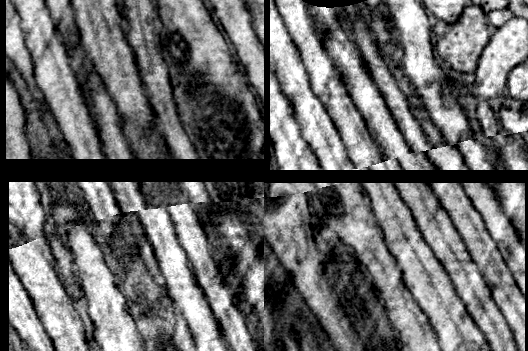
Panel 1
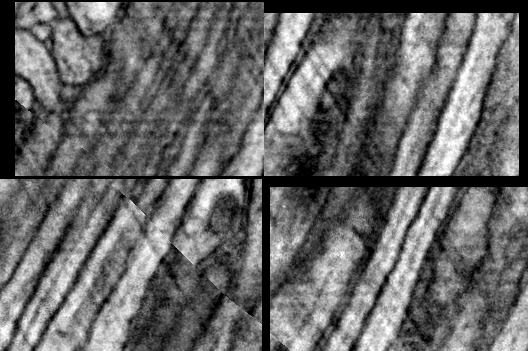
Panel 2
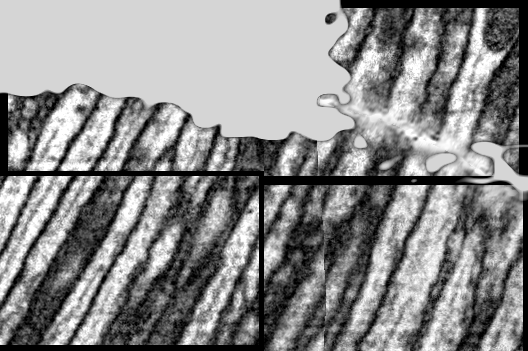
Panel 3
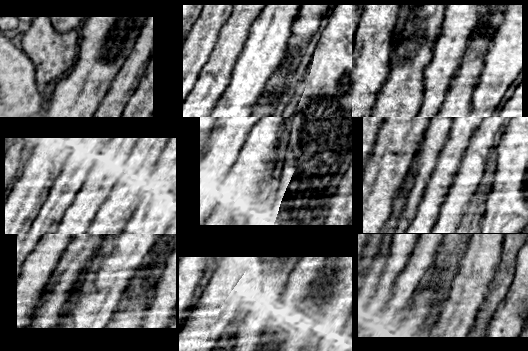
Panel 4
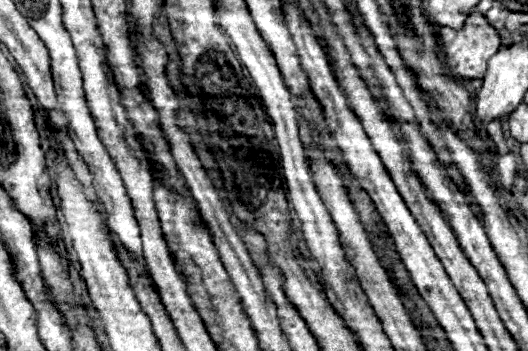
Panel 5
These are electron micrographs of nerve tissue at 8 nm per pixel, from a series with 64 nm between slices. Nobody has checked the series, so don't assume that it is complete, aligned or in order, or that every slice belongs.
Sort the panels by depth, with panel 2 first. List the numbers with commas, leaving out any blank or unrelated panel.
2, 1, 4, 5, 3

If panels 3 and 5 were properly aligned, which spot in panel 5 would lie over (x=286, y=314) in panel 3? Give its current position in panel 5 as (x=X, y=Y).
(x=224, y=330)

